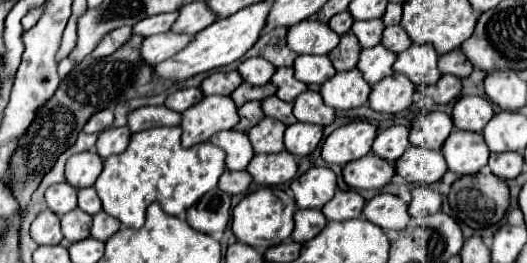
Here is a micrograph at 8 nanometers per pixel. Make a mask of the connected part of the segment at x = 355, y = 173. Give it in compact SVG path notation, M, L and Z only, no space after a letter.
M370 153L342 167L344 181L354 189L382 189L394 175L394 165Z

